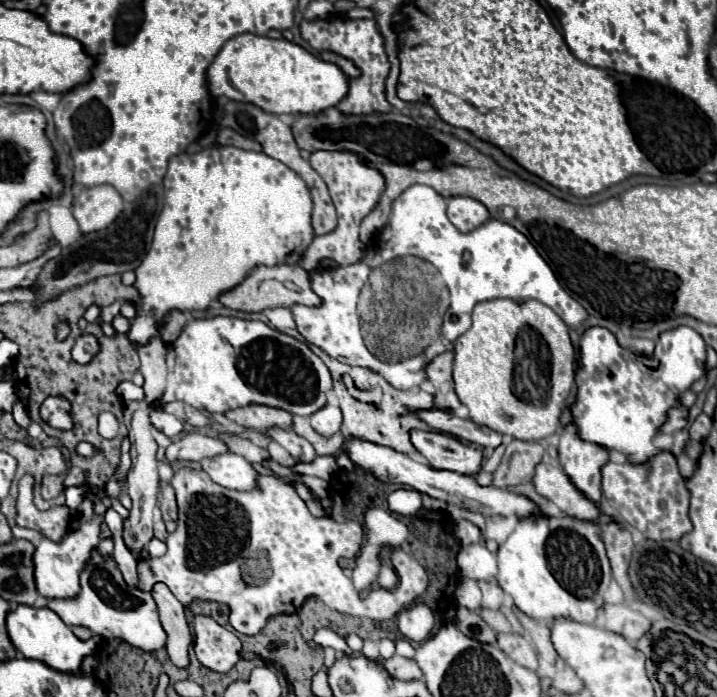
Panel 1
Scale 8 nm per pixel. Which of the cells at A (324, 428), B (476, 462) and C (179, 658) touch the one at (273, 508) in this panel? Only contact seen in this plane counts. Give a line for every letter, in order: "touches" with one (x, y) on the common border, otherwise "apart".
A: apart
B: apart
C: touches (171, 593)

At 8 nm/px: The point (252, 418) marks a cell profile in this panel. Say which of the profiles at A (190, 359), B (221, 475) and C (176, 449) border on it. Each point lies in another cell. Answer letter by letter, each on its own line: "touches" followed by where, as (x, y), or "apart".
A: touches (261, 404)
B: apart
C: apart

